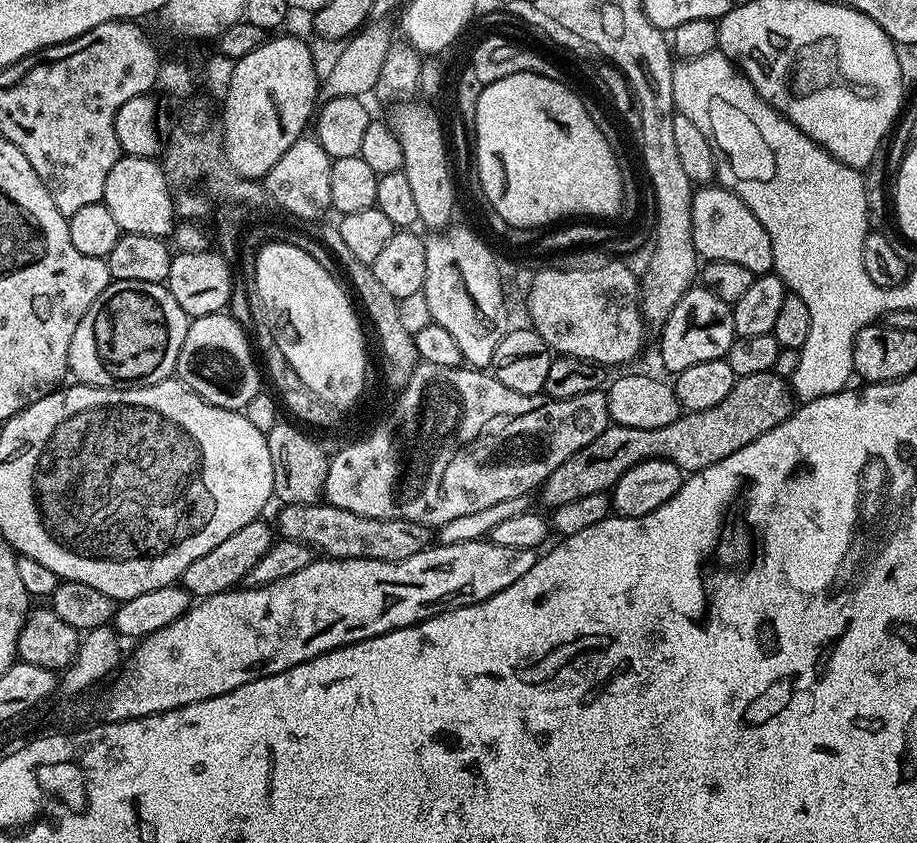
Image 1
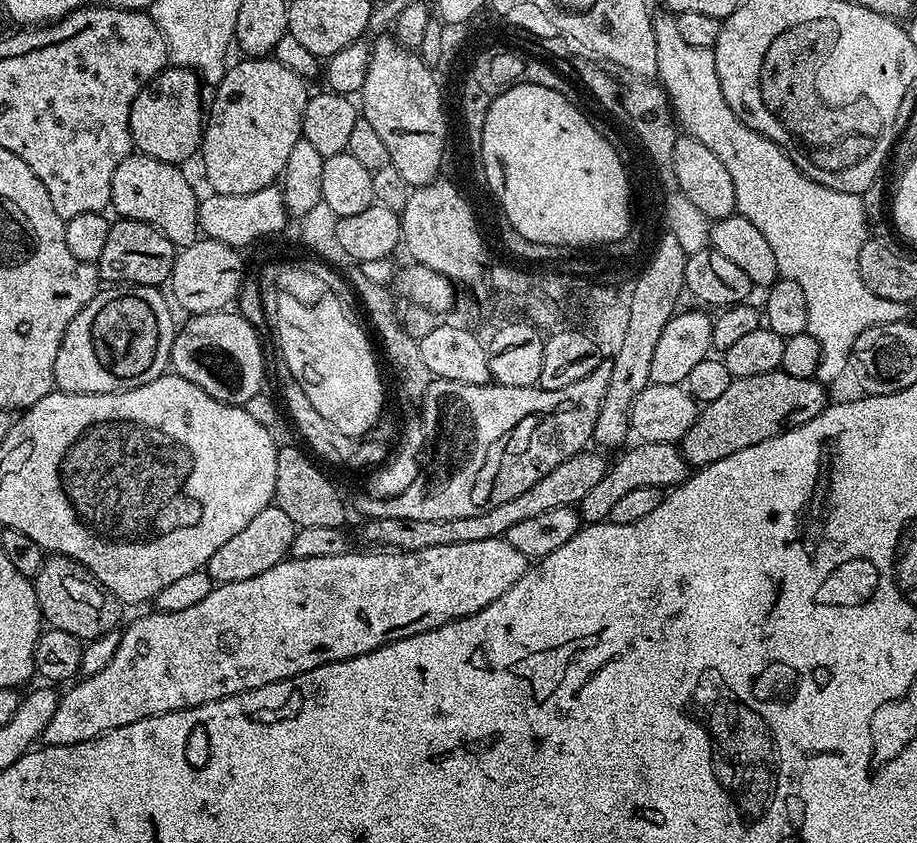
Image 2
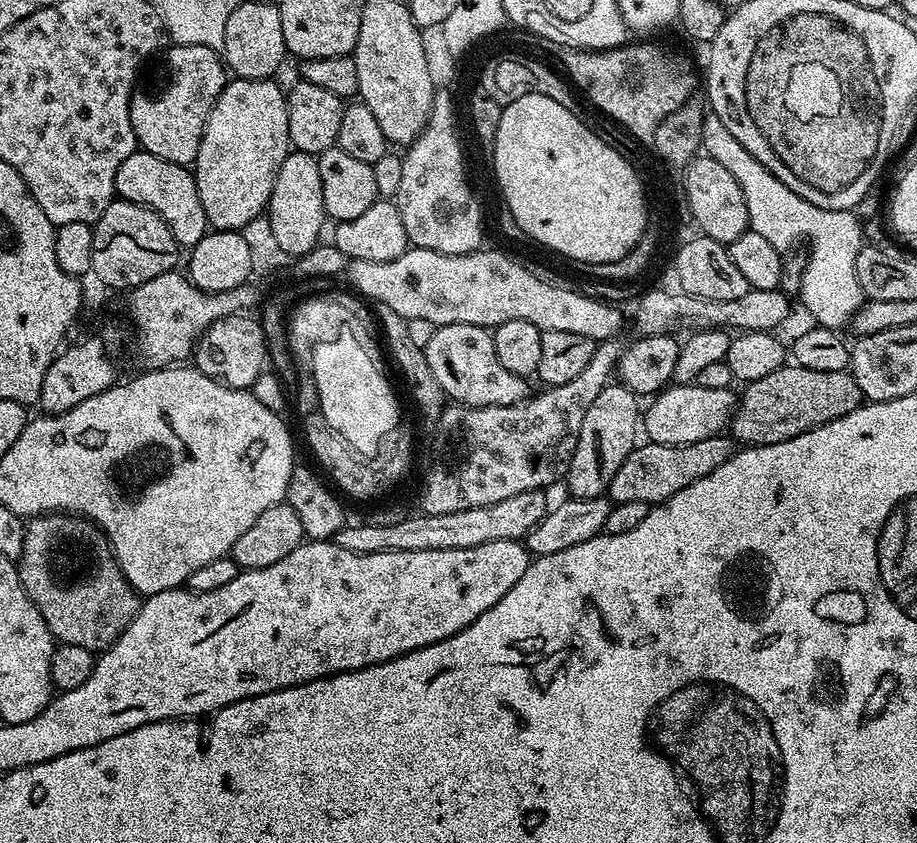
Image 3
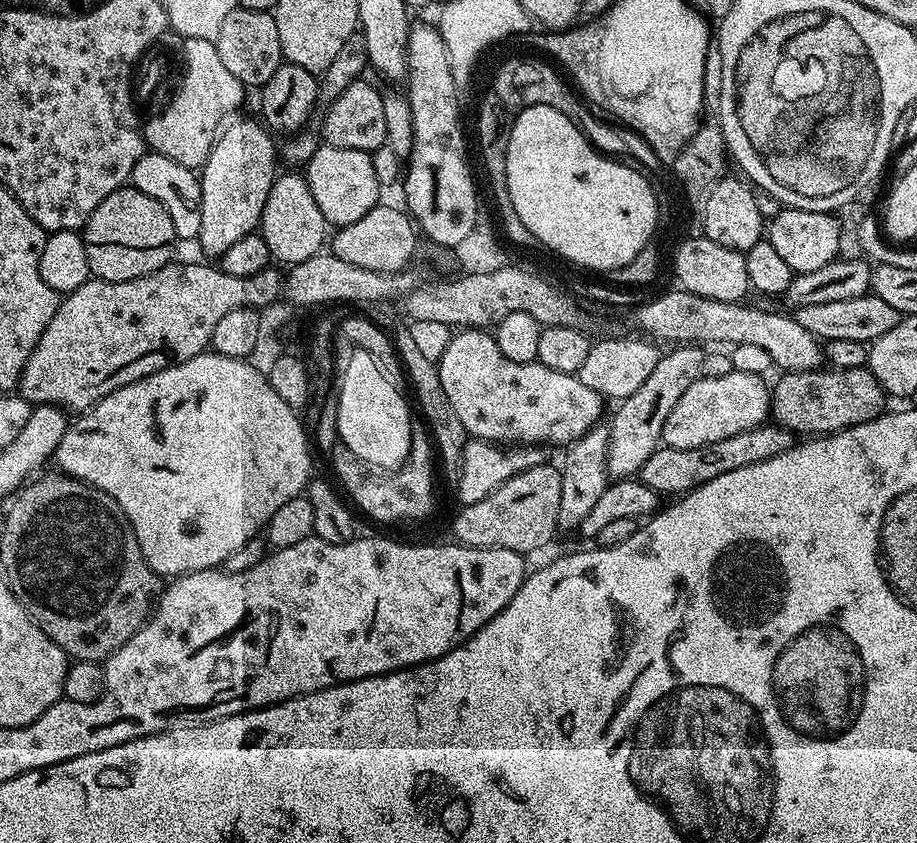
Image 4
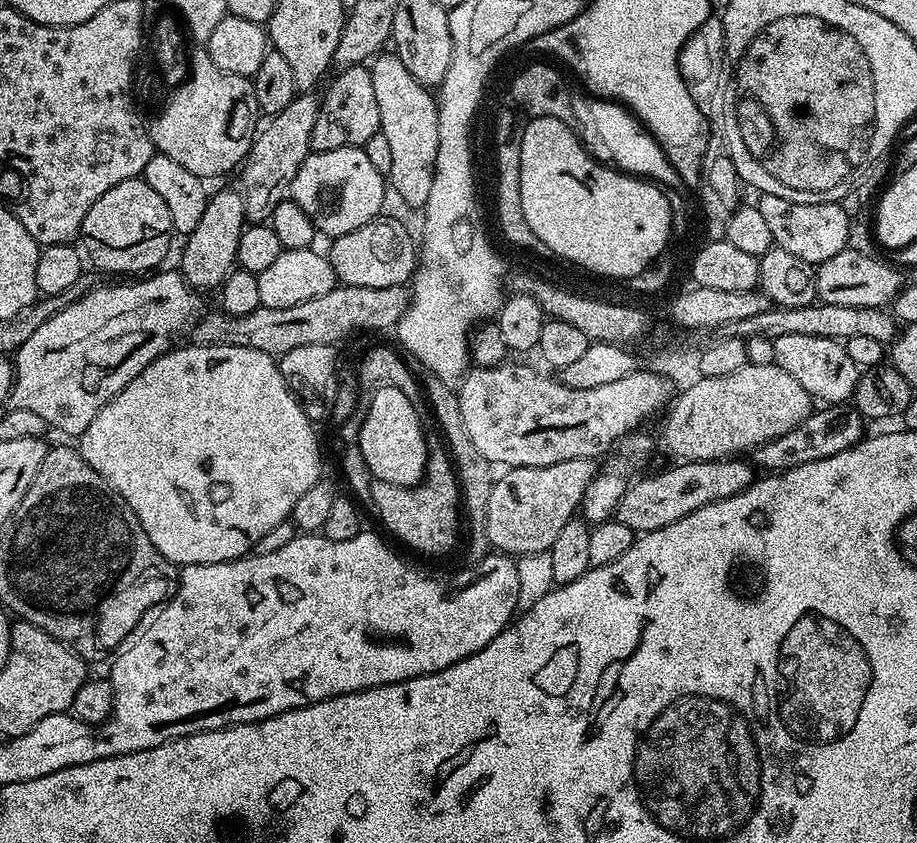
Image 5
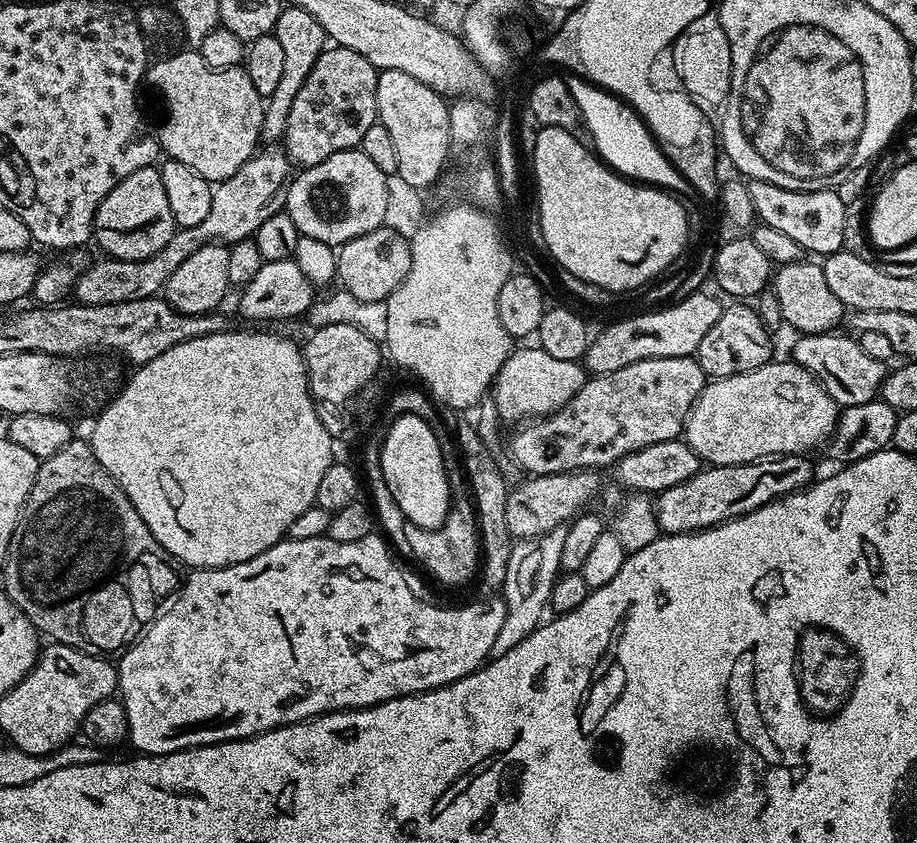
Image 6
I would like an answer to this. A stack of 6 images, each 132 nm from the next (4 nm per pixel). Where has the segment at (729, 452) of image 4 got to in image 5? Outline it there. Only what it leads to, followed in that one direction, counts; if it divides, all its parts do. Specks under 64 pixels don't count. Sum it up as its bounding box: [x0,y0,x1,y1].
[754,403,866,474]

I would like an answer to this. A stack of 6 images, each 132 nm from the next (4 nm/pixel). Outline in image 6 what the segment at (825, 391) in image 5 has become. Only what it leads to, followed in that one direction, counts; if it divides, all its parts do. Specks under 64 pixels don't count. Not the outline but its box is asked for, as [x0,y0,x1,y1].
[791,331,886,408]

